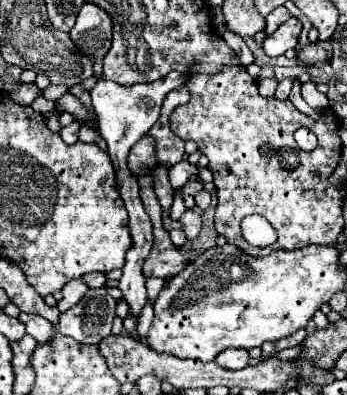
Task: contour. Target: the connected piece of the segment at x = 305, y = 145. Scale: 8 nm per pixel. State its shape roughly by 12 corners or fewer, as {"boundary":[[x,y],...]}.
{"boundary":[[306,128],[294,133],[298,147],[312,151],[317,137]]}

